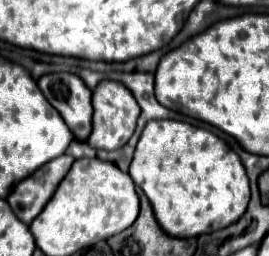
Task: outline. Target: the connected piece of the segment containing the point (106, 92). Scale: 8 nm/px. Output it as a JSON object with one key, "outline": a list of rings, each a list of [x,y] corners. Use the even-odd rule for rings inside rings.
{"outline":[[[102,80],[92,90],[92,104],[94,104],[94,120],[92,120],[92,134],[88,136],[88,144],[92,148],[104,148],[104,150],[116,150],[124,146],[134,134],[136,120],[140,116],[140,106],[136,106],[136,98],[132,98],[132,92],[120,86],[120,82]]]}

